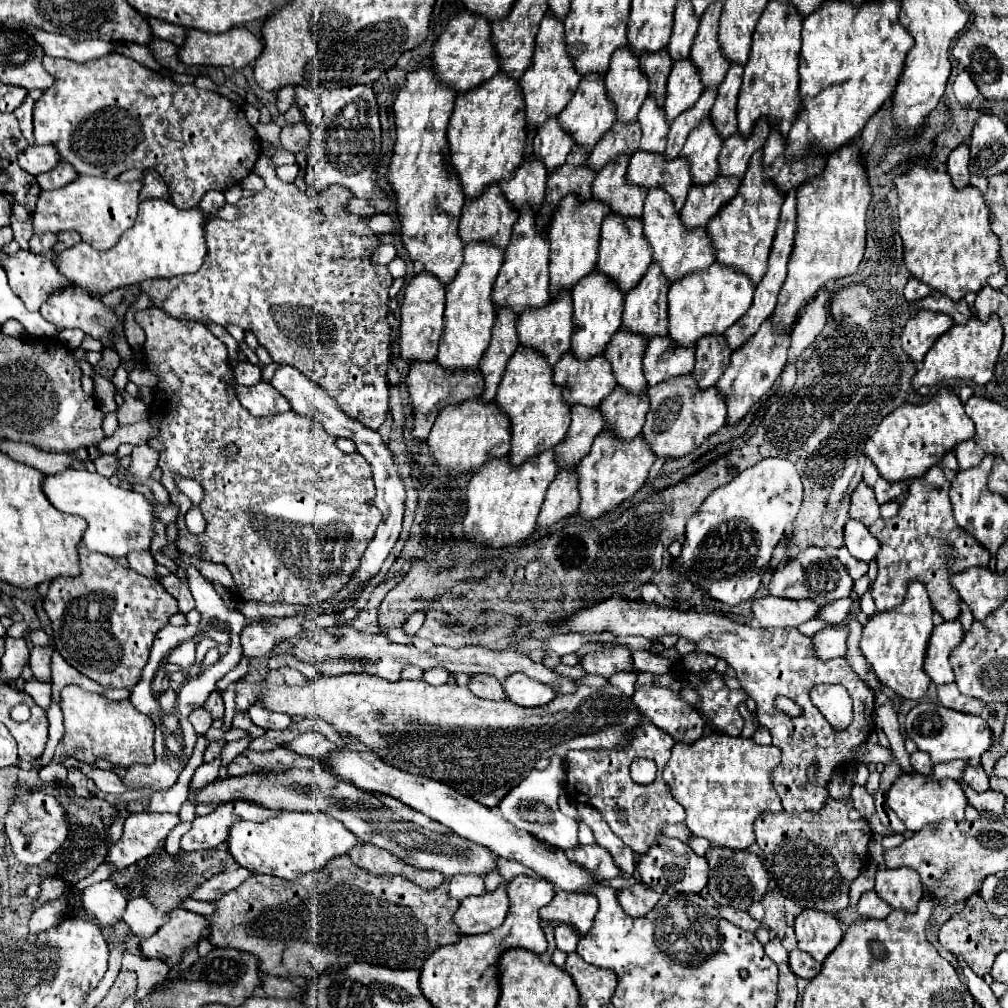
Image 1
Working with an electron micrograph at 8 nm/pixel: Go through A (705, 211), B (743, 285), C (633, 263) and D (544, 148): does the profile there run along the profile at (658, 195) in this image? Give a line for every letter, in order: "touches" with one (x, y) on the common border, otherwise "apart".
A: touches (686, 226)
B: touches (693, 271)
C: touches (647, 238)
D: apart

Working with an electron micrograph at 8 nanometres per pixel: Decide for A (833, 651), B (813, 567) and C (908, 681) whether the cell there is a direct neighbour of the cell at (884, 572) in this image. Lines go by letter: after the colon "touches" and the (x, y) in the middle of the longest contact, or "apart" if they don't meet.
A: apart
B: apart
C: touches (906, 592)

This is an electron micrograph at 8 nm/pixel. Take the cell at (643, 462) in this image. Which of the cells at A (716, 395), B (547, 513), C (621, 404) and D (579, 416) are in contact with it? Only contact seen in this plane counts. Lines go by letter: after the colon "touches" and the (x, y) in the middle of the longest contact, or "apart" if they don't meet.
A: touches (648, 444)
B: touches (578, 488)
C: touches (621, 437)
D: touches (590, 448)

